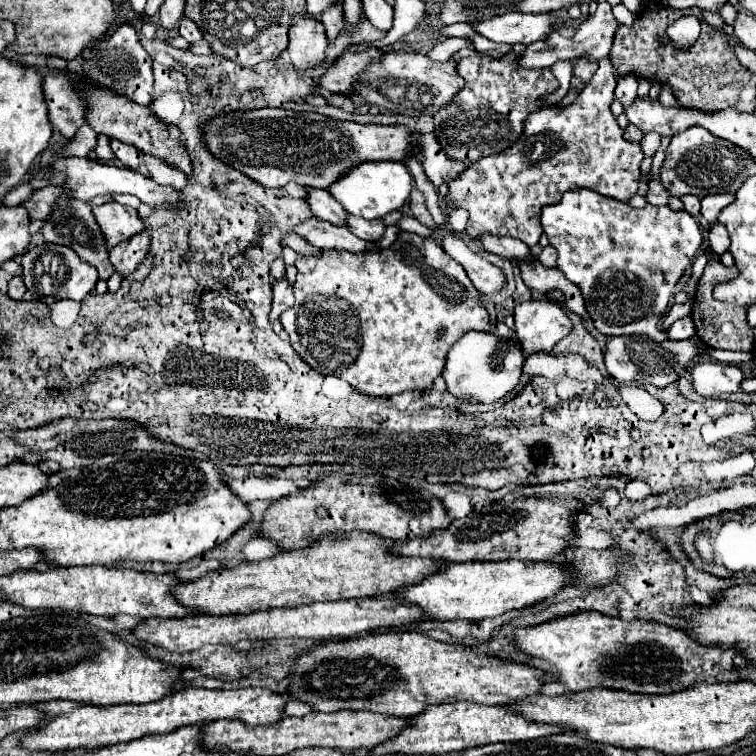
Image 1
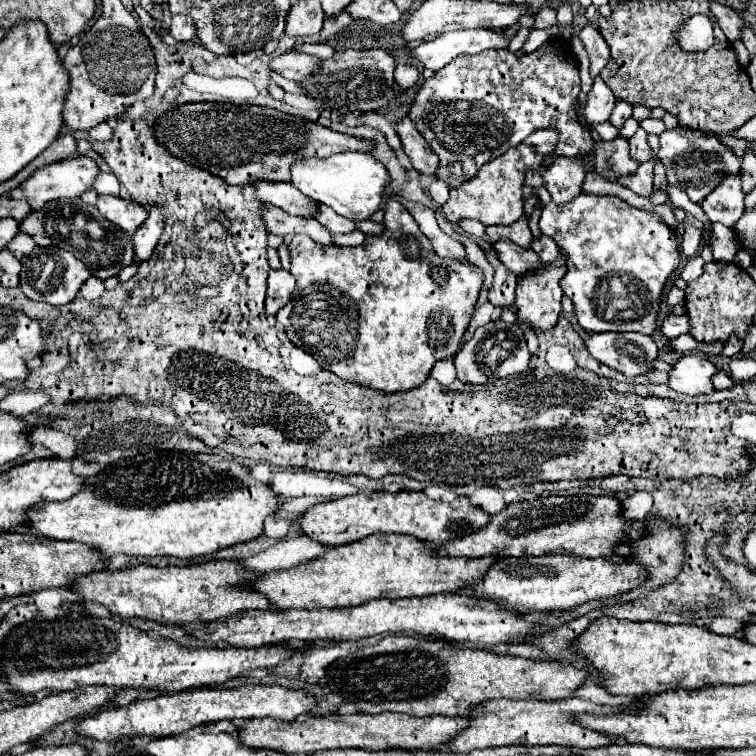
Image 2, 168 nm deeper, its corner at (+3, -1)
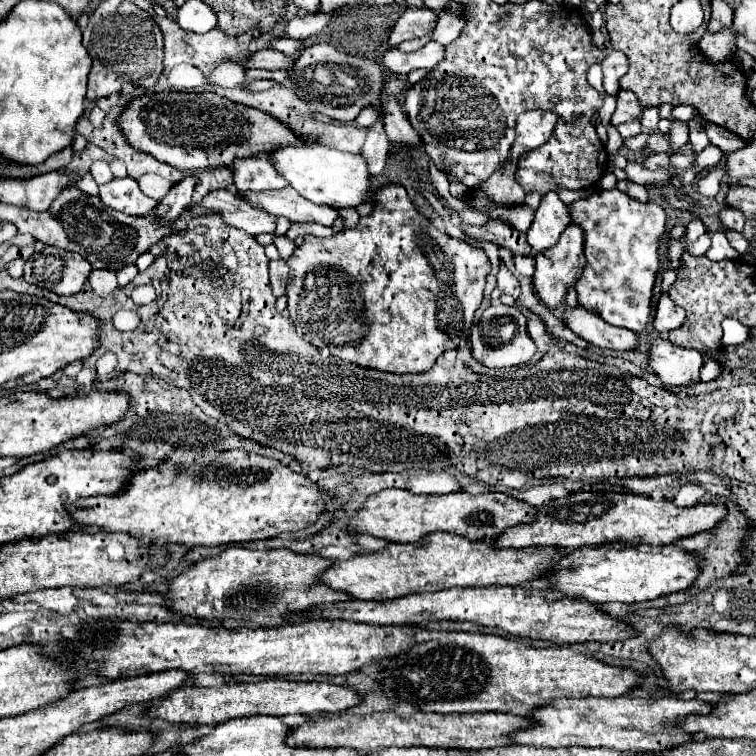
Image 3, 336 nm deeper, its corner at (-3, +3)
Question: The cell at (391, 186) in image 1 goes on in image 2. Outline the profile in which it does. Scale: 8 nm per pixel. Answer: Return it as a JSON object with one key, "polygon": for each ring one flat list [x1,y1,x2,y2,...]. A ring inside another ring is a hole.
{"polygon":[[342,152,326,160,302,160,294,164,290,172,292,186,296,186,302,194,318,200,320,204,330,206,332,210,354,222,368,220,380,208,384,190,392,182,388,170,372,154,366,152]]}

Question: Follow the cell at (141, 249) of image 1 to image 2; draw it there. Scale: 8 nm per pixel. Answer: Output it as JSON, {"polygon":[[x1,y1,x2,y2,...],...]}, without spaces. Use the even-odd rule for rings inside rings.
{"polygon":[[152,208,146,222,132,236,134,260,136,262,144,262,144,260,148,260,152,256,152,252,154,252,154,248,158,244,158,238,162,234,162,228,164,228,164,216,158,212,158,208]]}

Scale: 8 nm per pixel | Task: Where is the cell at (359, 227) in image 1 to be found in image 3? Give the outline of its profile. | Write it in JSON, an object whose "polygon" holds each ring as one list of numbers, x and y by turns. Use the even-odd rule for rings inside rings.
{"polygon":[[290,186,282,190,270,190,262,194,240,194,246,198,246,202,268,210,268,214,274,216,286,216,292,222,316,222,324,226,332,226,332,222,338,218,338,212,330,206,318,206,306,198,302,198,296,190]]}

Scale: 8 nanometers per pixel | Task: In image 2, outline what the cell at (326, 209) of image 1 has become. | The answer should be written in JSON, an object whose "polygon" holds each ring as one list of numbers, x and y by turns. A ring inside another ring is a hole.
{"polygon":[[256,182,254,186,258,200,278,206,292,216,310,218,312,214,316,214,316,206,320,206,318,202,312,202,312,198,300,194,300,190,296,190,288,182]]}

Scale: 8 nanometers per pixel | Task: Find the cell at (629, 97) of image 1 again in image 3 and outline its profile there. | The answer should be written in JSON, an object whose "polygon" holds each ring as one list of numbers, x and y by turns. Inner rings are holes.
{"polygon":[[632,120,632,122,626,122,626,124,618,124,616,128,618,128,618,132,620,132,620,136,622,136,622,138,636,136,636,134,640,134,640,132,642,132,642,124,640,124,638,120]]}

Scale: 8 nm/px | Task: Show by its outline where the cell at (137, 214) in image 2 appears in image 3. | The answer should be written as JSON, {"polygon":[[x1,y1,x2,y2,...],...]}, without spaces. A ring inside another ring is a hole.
{"polygon":[[130,176,114,178,112,182,100,186,98,196,106,206,130,216,144,216,158,204,154,198,144,196,136,180]]}

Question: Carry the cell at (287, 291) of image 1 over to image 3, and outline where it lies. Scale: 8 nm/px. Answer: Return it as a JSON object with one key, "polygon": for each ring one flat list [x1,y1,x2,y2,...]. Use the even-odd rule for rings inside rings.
{"polygon":[[284,260,272,262,272,274,270,274,270,286,272,286,272,294,278,298,286,292,286,282,288,282,288,266]]}

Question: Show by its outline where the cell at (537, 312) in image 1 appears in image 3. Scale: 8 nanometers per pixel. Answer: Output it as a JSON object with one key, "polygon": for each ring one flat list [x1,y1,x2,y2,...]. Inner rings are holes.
{"polygon":[[568,226,562,232,556,246,536,254,536,272,534,272,532,280,534,280,534,288,540,296,540,300,548,308,558,308,564,302,566,290,572,284,576,284,576,280,582,276,584,266,586,266,586,258,584,258,584,250,582,250,582,230,578,230,578,226]]}

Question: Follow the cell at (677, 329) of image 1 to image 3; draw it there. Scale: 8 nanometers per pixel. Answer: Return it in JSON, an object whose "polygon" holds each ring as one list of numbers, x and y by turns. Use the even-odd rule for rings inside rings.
{"polygon":[[662,294,658,306,656,306,656,314,654,314,654,330,666,334,668,330,676,330,682,326,684,322,684,310,682,306,674,304,672,298,668,294]]}

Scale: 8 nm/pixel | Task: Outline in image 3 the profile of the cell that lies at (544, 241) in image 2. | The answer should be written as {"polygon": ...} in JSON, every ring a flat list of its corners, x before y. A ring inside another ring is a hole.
{"polygon":[[546,194,540,202,540,208,536,210,530,230,526,232,528,244,534,248,534,252,546,250,558,242,562,230,566,230,570,224,570,212,558,194]]}

